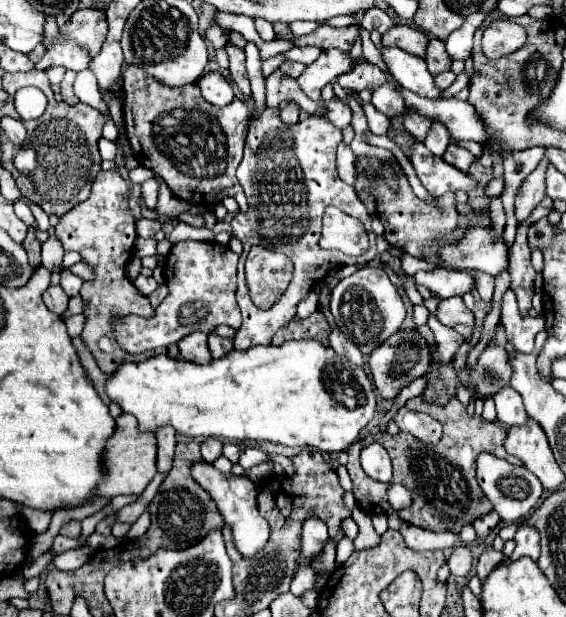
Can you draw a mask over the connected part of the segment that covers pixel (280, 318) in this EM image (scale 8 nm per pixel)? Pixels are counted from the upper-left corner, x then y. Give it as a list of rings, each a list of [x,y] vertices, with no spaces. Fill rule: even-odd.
[[[264,109],[262,115],[256,121],[252,121],[244,147],[244,159],[236,171],[250,207],[246,213],[238,213],[232,219],[232,233],[244,245],[238,263],[238,291],[236,291],[236,299],[244,323],[234,337],[236,349],[268,345],[274,333],[296,315],[298,303],[314,289],[314,285],[318,285],[322,279],[326,279],[334,269],[342,265],[364,263],[376,257],[378,253],[374,245],[376,235],[370,229],[370,215],[366,211],[366,205],[362,205],[362,201],[358,199],[356,189],[346,185],[336,171],[336,149],[340,141],[342,141],[342,131],[322,117],[306,117],[296,125],[284,125],[278,117],[278,111]],[[298,189],[306,189],[304,201],[300,205],[298,205]],[[328,205],[334,205],[364,223],[366,233],[370,237],[370,249],[362,257],[348,257],[340,251],[326,251],[318,245],[322,215]],[[252,245],[262,245],[270,251],[284,253],[294,263],[294,275],[288,289],[270,309],[258,309],[248,295],[244,261]]]

